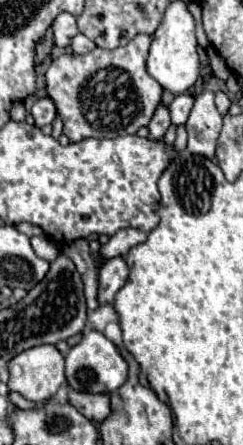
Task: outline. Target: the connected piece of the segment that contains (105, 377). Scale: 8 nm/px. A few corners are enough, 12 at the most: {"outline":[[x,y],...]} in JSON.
{"outline":[[90,330],[66,356],[74,390],[112,392],[128,362],[114,342]]}

